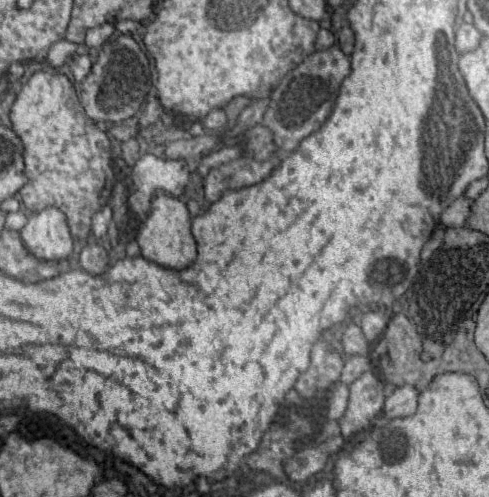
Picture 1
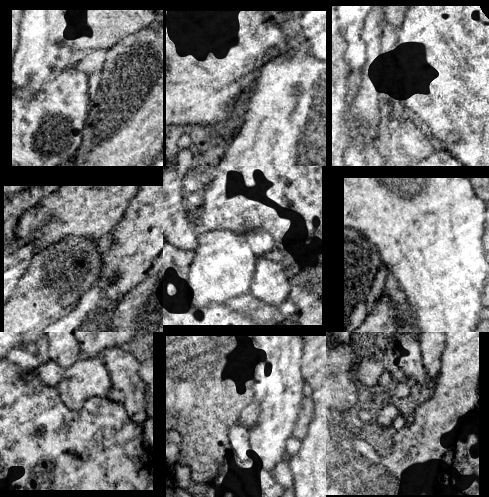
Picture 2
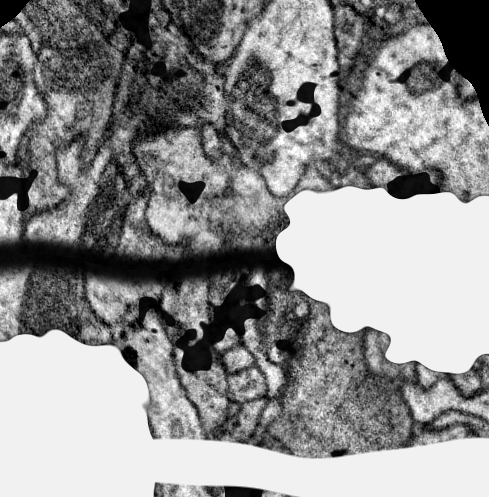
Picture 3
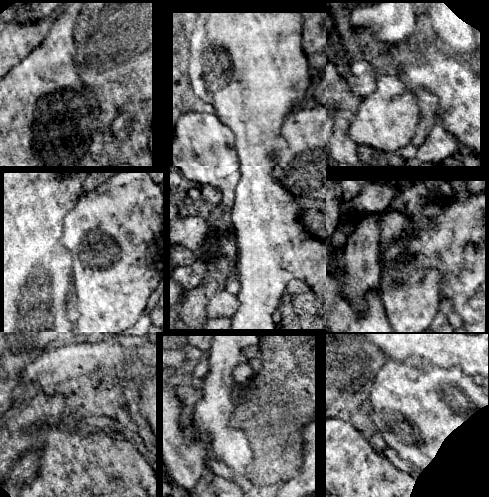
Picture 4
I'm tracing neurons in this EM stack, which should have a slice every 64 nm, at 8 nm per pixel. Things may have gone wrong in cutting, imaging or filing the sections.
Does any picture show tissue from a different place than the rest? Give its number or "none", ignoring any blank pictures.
1

